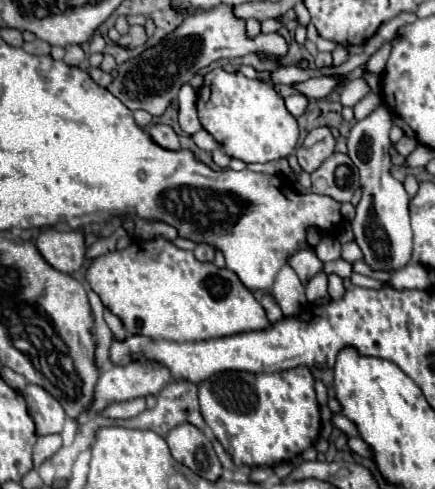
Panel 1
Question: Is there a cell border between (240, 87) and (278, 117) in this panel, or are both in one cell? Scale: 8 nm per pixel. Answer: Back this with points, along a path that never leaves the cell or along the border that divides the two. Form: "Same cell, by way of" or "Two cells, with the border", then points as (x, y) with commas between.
Same cell, by way of (273, 116)

